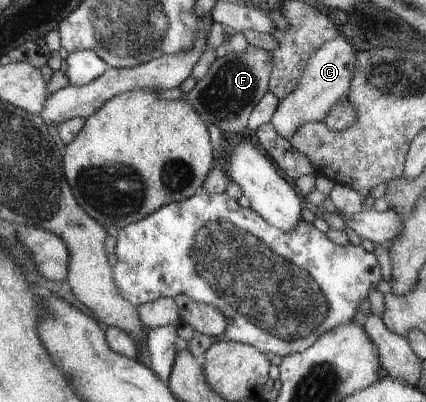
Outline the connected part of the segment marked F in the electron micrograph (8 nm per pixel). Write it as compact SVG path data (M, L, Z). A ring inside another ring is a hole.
M251 44L240 53L229 50L229 53L211 63L205 77L196 81L193 89L184 94L183 98L197 111L203 123L217 125L222 134L227 131L241 133L248 126L255 105L269 92L271 69L271 50L259 49Z

